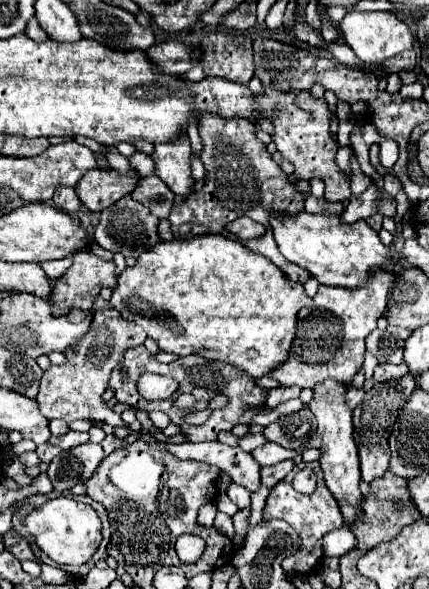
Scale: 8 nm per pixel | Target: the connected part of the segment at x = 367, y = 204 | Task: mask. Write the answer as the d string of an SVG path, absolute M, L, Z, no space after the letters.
M371 185L365 193L359 197L351 197L349 205L343 209L339 215L343 223L355 223L359 219L367 219L373 213L383 213L383 216L395 218L396 201L394 197L389 197L387 193L379 193L375 185Z

